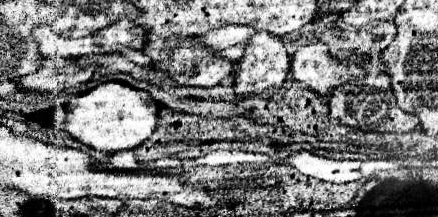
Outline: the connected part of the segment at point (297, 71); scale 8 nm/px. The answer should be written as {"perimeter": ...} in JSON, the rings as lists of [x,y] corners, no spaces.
{"perimeter":[[[321,41],[297,49],[291,59],[291,73],[295,81],[307,85],[321,97],[329,97],[333,89],[365,77],[361,65],[333,59],[327,45]]]}

